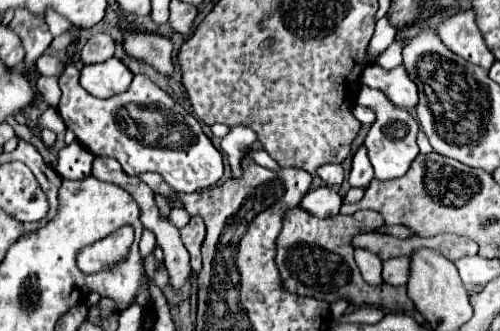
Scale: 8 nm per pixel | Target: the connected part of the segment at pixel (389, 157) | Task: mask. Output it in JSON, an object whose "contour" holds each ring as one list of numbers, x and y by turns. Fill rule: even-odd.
{"contour":[[361,85,360,94,358,94,358,98,356,97,356,103,360,104,360,106,372,108,374,114,376,114,376,122,370,126,370,132,368,132,368,136,364,140,370,164,374,168,374,178,386,182,386,180,404,176,408,172,412,160,418,156,418,144,416,144,418,122,416,122,416,118,412,118,404,108,394,106,386,98,386,94,365,85]]}

